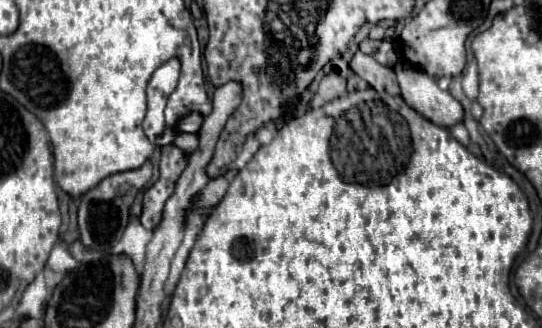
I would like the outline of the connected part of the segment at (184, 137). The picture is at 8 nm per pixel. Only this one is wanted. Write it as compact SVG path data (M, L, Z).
M178 133L178 141L174 141L174 145L180 147L186 155L190 155L198 147L198 137L196 135L188 135L188 133Z

